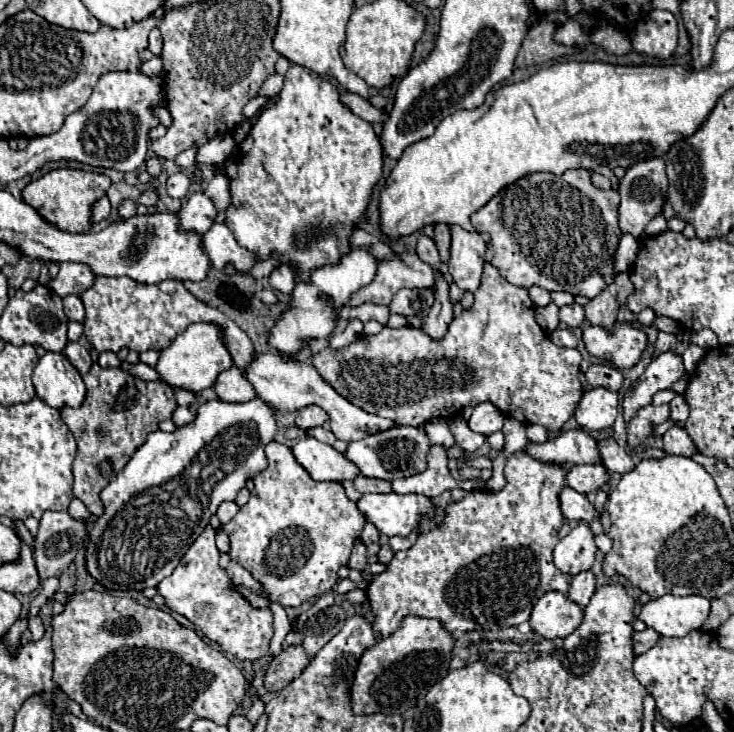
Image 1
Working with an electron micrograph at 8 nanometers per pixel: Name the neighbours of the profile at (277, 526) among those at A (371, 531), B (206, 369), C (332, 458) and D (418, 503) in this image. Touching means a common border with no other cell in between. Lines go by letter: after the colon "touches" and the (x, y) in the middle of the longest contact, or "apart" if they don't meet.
A: touches (362, 529)
B: apart
C: touches (308, 472)
D: touches (361, 512)

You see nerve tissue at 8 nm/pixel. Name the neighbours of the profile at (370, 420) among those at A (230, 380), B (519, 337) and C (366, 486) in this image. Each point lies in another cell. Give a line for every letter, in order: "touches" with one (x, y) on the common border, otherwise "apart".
A: touches (250, 383)
B: touches (346, 398)
C: apart

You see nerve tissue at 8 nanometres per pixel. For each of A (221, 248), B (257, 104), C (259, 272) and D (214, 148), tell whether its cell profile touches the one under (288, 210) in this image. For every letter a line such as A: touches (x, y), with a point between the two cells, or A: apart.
A: touches (238, 242)
B: touches (260, 109)
C: touches (270, 258)
D: touches (230, 153)

